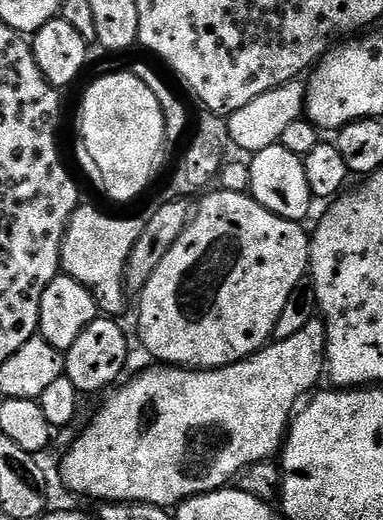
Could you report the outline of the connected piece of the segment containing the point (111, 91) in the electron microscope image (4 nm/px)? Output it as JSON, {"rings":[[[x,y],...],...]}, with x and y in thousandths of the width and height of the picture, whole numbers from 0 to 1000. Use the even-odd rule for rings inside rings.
{"rings":[[[279,142],[219,177],[217,198],[206,204],[206,319],[274,379],[300,388],[347,387],[402,346],[426,312],[433,262],[420,200],[410,200],[410,185],[399,185],[352,142]]]}

